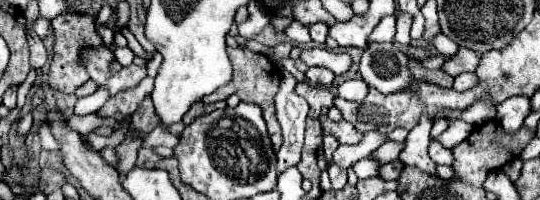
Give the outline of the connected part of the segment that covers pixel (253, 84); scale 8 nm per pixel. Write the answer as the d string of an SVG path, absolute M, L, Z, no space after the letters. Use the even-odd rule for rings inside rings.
M230 46L230 48L228 48L228 58L230 58L232 68L234 68L234 74L232 74L230 84L218 88L218 90L212 92L210 96L206 96L202 102L210 104L210 102L216 102L216 100L226 100L230 94L238 94L238 98L240 98L242 102L254 102L254 104L258 104L258 106L262 108L262 112L264 112L264 120L266 120L266 124L268 124L268 134L270 134L270 138L272 138L272 146L274 146L274 150L278 150L280 144L282 144L280 124L278 124L276 112L274 112L274 96L276 96L276 92L278 92L278 82L280 82L280 78L278 78L278 68L276 68L266 56L256 54L256 52L252 52L252 50L244 50L244 48L240 48L240 46Z

